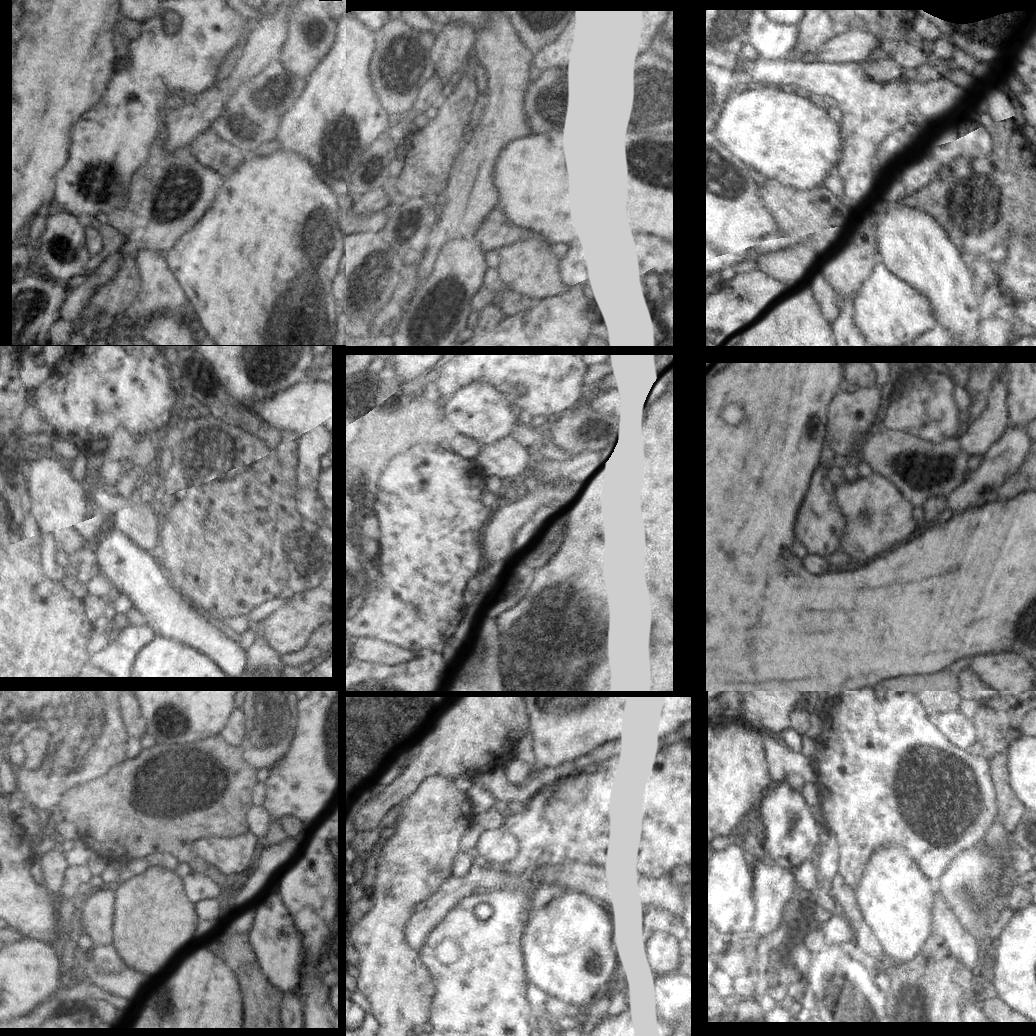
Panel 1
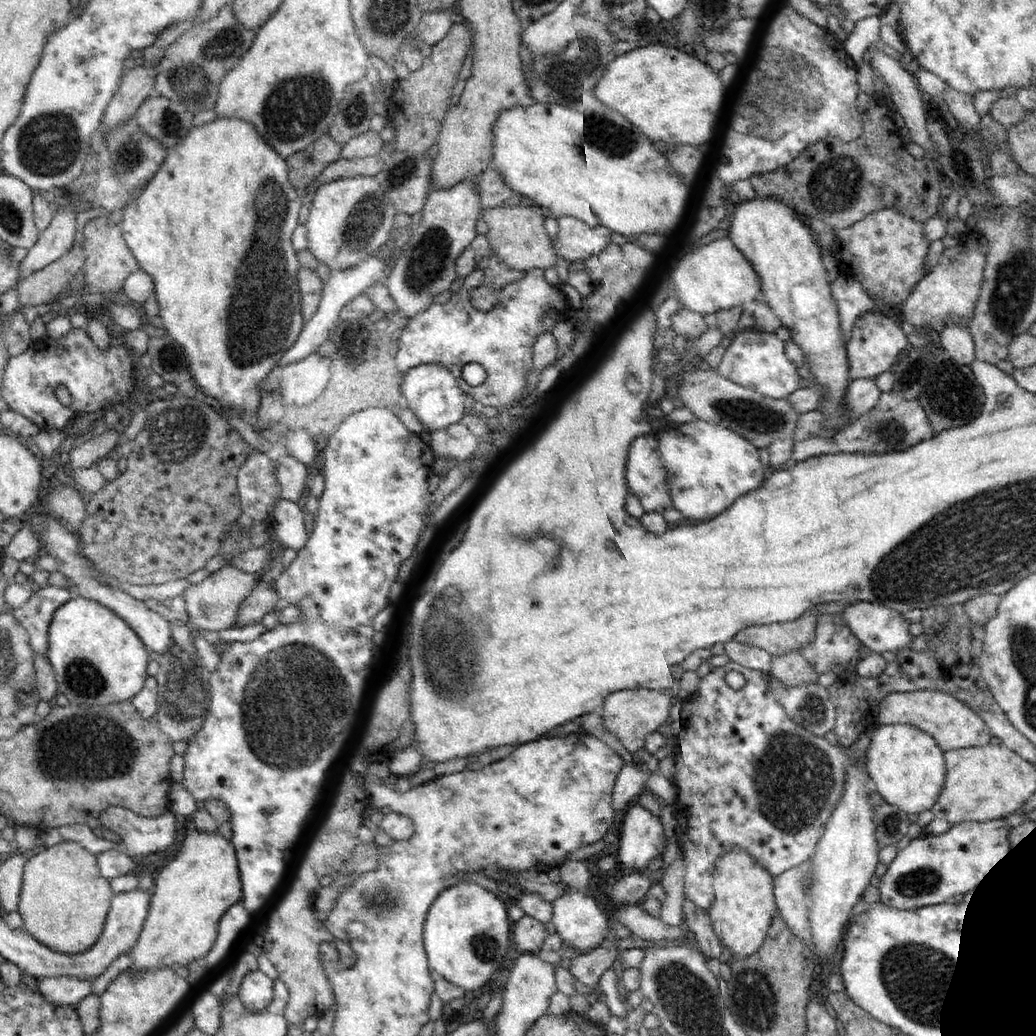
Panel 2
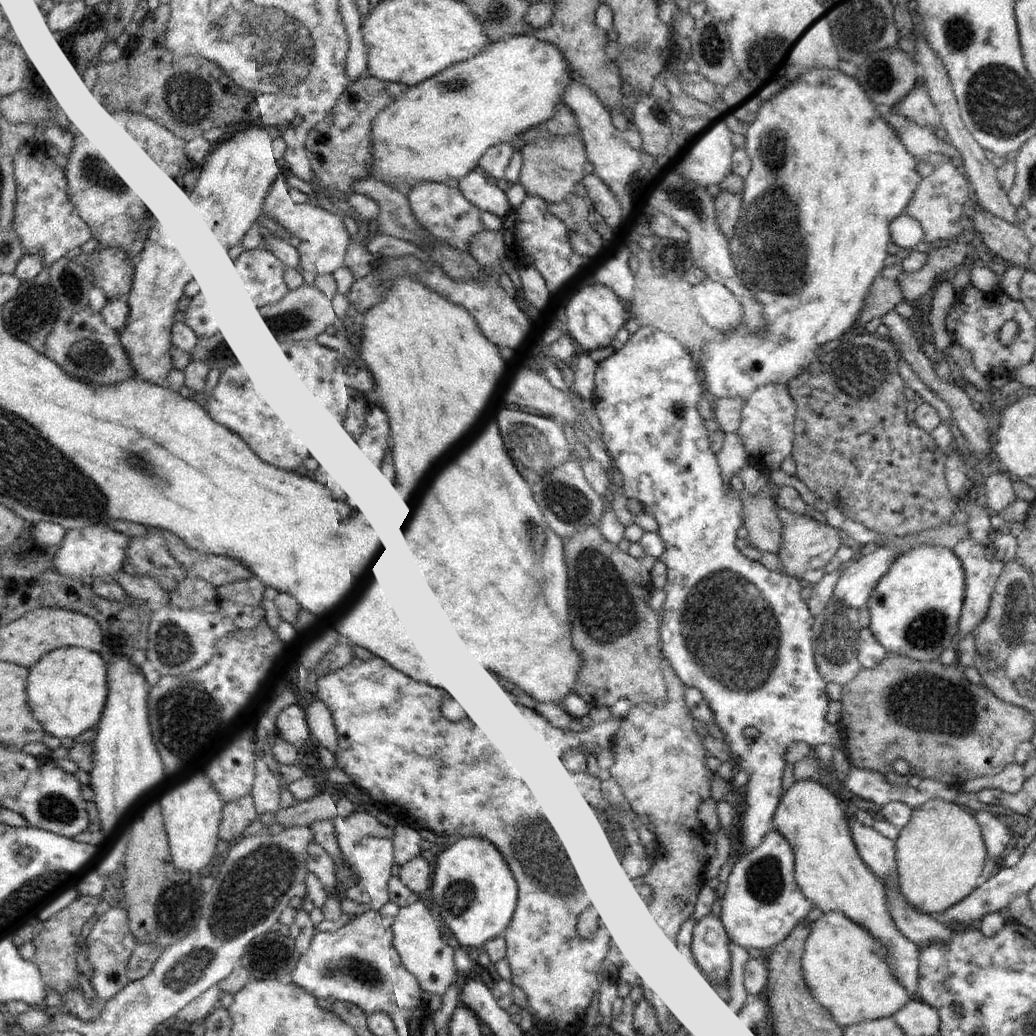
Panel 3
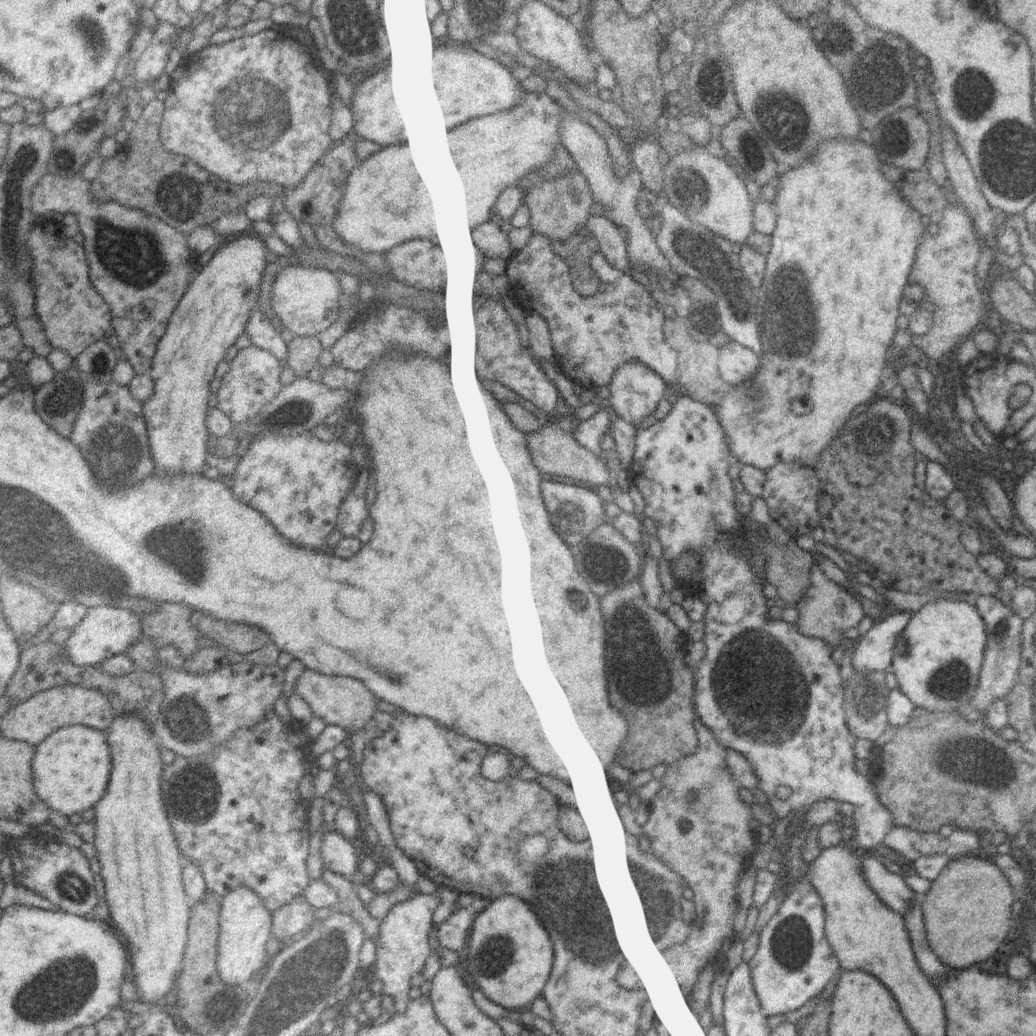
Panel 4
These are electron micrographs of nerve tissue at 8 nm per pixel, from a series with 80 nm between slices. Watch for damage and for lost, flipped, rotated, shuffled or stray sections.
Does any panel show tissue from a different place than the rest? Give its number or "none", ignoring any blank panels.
none

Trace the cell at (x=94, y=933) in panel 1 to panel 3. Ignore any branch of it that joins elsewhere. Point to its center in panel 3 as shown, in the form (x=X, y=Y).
(x=995, y=833)

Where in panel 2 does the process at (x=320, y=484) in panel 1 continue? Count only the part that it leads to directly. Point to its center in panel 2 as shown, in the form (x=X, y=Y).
(x=292, y=473)

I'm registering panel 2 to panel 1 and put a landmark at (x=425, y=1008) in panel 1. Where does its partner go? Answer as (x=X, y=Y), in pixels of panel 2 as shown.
(x=333, y=984)

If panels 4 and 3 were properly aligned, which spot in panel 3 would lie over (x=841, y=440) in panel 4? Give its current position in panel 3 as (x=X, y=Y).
(x=822, y=375)

